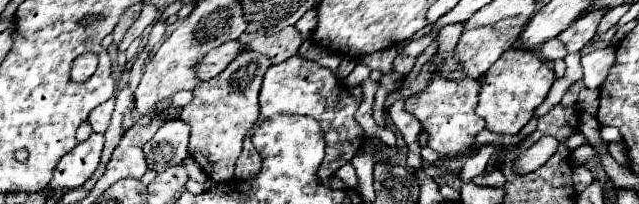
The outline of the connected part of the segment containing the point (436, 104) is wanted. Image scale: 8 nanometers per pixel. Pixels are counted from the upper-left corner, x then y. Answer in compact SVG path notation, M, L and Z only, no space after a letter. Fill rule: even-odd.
M462 22L444 26L438 34L438 52L434 54L432 62L436 70L432 72L432 78L424 90L418 92L418 96L410 96L404 102L404 110L416 116L422 124L422 130L428 134L428 146L438 152L442 160L450 160L456 156L468 156L472 154L474 140L480 130L484 130L484 122L480 116L474 114L476 102L478 102L478 90L480 90L480 78L446 78L442 74L442 66L446 60L446 54L454 52L454 46L458 44L458 38L462 34Z

